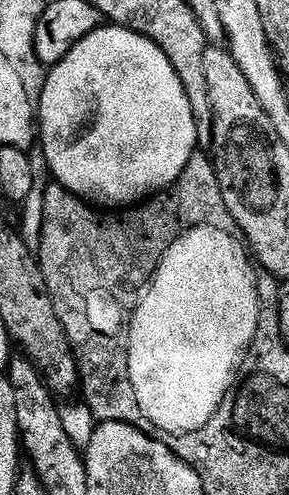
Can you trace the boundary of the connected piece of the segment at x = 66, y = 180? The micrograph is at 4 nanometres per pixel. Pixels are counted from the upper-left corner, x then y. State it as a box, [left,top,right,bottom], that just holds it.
[38,23,198,211]

